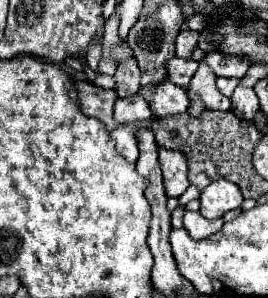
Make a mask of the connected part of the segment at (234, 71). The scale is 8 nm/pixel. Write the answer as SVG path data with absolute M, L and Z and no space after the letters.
M220 51L206 53L204 61L208 65L212 65L212 71L218 77L238 77L238 79L242 79L248 71L248 67L246 67L246 63L242 63L242 59L230 59L230 55L222 55Z

